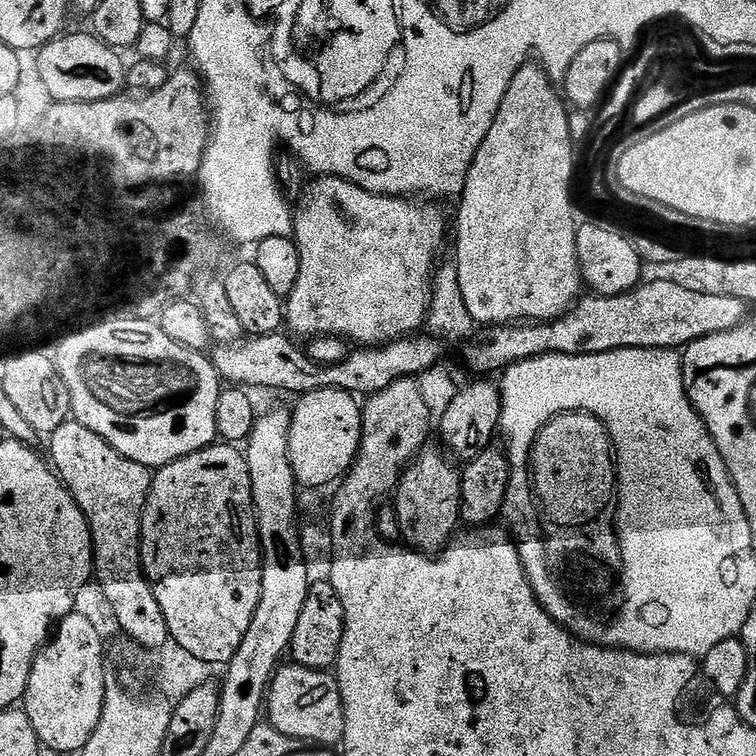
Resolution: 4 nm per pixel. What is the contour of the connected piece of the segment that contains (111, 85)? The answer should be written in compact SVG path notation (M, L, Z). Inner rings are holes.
M80 32L77 36L61 35L39 49L40 80L44 88L56 102L94 102L95 100L109 100L112 96L119 96L126 88L126 63L119 51L105 44L95 34Z

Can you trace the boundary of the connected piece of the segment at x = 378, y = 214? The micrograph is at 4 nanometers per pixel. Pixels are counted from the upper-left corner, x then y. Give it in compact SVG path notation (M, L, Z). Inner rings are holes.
M320 176L312 185L305 187L299 193L300 201L294 204L296 217L291 217L290 228L294 233L296 249L300 255L300 269L298 282L294 282L294 290L286 298L286 324L297 332L295 335L308 336L339 336L356 346L383 346L394 340L402 340L413 334L419 333L425 327L428 318L428 308L432 305L432 277L438 271L436 259L444 248L444 239L450 236L450 220L444 217L444 212L439 208L439 203L419 204L419 199L405 198L403 196L383 196L380 192L368 192L365 188L358 187L345 180L342 176Z

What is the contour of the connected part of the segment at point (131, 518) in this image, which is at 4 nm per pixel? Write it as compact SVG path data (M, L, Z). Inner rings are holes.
M70 418L50 433L50 463L64 487L78 502L92 531L94 580L100 583L104 596L112 604L124 604L132 612L140 604L140 591L145 591L144 566L140 563L140 527L142 514L152 488L153 473L138 462L130 462L94 430Z

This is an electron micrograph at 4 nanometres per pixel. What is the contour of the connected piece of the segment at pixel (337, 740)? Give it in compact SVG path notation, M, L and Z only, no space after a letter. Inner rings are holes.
M295 662L277 668L266 697L266 720L282 730L282 734L305 745L339 745L344 738L344 707L335 675L328 670L307 668Z

